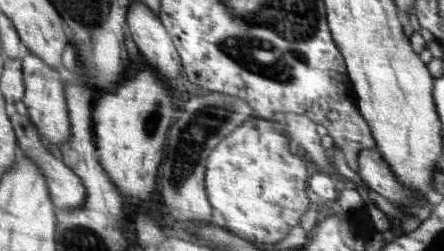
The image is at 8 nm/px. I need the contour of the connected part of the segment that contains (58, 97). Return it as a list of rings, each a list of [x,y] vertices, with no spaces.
[[[29,53],[21,59],[22,71],[24,76],[25,92],[21,99],[21,107],[26,115],[41,130],[42,137],[52,145],[60,146],[61,143],[69,140],[71,136],[71,119],[68,119],[68,110],[66,109],[65,91],[60,82],[58,70],[46,65],[40,57]]]

